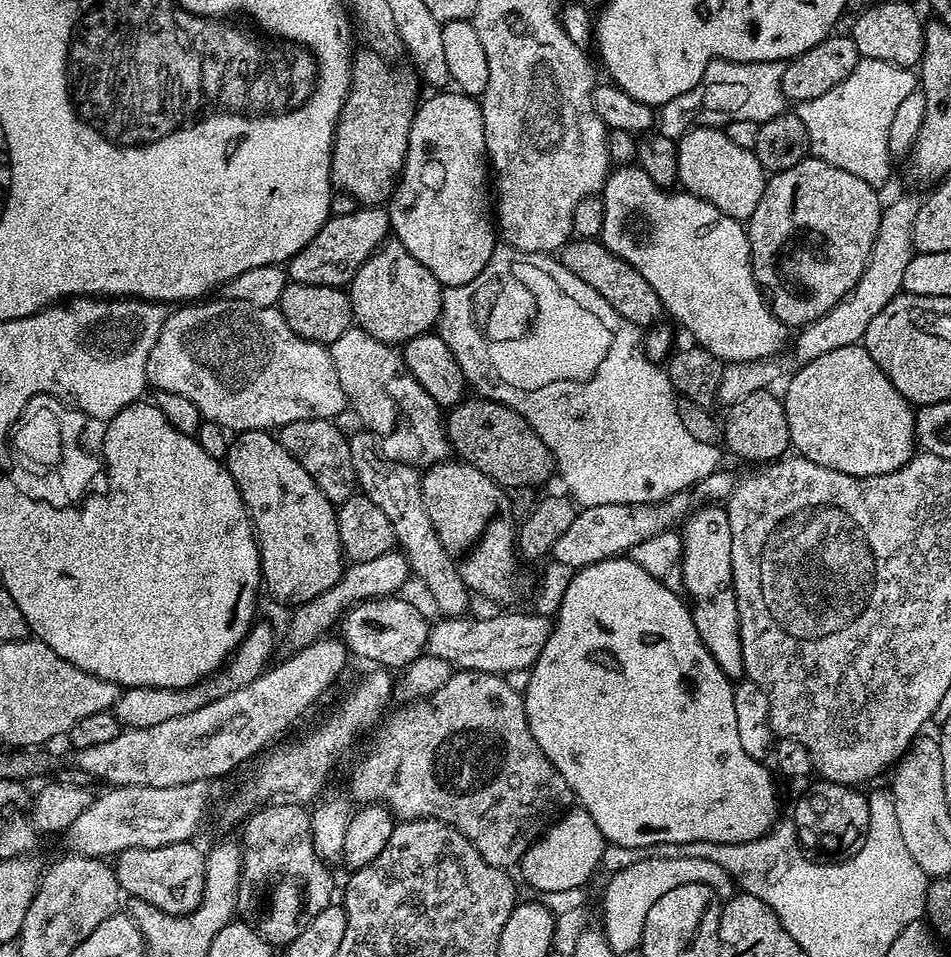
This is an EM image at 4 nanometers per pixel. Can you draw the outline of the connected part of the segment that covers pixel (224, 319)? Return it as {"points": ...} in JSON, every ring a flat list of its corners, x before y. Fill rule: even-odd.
{"points":[[208,298,203,302,192,302,187,306,180,306,169,311,166,322,162,326,162,332,158,334,158,342,154,342,154,350,150,350,150,358,146,358,146,381,151,387,153,384,154,387,161,388,162,391,169,392,172,396,181,396,182,399,189,400,201,412,201,417,205,421,217,423,222,429,232,434,278,430,290,422,299,420,332,420,340,411,345,411,346,401,342,382,338,382,338,370,334,370,331,351,325,345,315,344,294,334,294,330,290,330,279,307,263,308,241,300,212,299,216,298]]}

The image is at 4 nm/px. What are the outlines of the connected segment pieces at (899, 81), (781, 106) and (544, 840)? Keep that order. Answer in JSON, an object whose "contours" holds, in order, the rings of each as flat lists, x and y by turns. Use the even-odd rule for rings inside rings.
{"contours":[[[860,59,854,70,834,90,826,90,819,98,799,101,794,111,806,126,811,155,818,160,855,174,870,187,883,189,892,168,888,165,888,131,894,122,898,102,917,91,918,76,911,68,899,68,890,62]],[[712,60,706,74,692,90,678,94,670,102,659,105,658,120,664,124,684,124,697,128,719,128,730,122,754,122,762,125,779,112,785,111,786,101,782,90,784,64,770,62,734,62]],[[569,807,528,847,518,865,519,879,524,879,538,894,583,888,588,884,587,880,598,872,605,847,606,841,602,830,598,830,598,822,594,822,584,808]]]}

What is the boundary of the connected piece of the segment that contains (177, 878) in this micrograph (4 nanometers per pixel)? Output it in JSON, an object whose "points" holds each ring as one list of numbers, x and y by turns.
{"points":[[196,842,126,850,114,860,120,891,133,900,156,906,166,915,190,914,201,902,203,887,206,886,205,855,205,849,200,849]]}

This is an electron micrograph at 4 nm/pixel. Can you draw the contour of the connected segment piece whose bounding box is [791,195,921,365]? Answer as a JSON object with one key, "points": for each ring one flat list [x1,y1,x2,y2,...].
{"points":[[900,196,883,205,878,222,878,234,874,238,874,246,870,250,870,258,866,262,866,270,862,278,853,288,839,300,822,318,810,322,795,333,791,345,792,356,797,365,809,364,814,358,822,358,822,354,830,354,830,350,838,350,842,346,860,344,866,330,874,318,895,296,900,295,904,286,906,266,910,266,914,255,912,247,912,227,916,211,920,208,921,197]]}

